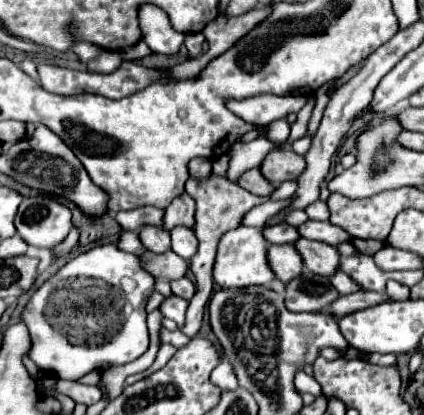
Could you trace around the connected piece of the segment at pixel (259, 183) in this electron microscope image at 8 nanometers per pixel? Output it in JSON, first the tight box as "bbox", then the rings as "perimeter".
{"bbox":[239,166,275,196],"perimeter":[[[259,166],[247,170],[247,172],[241,176],[239,186],[245,188],[245,190],[249,190],[251,194],[257,194],[257,196],[269,196],[269,194],[275,190],[275,186],[269,184],[269,182],[265,180],[265,176],[261,176],[261,168],[259,168]]]}

